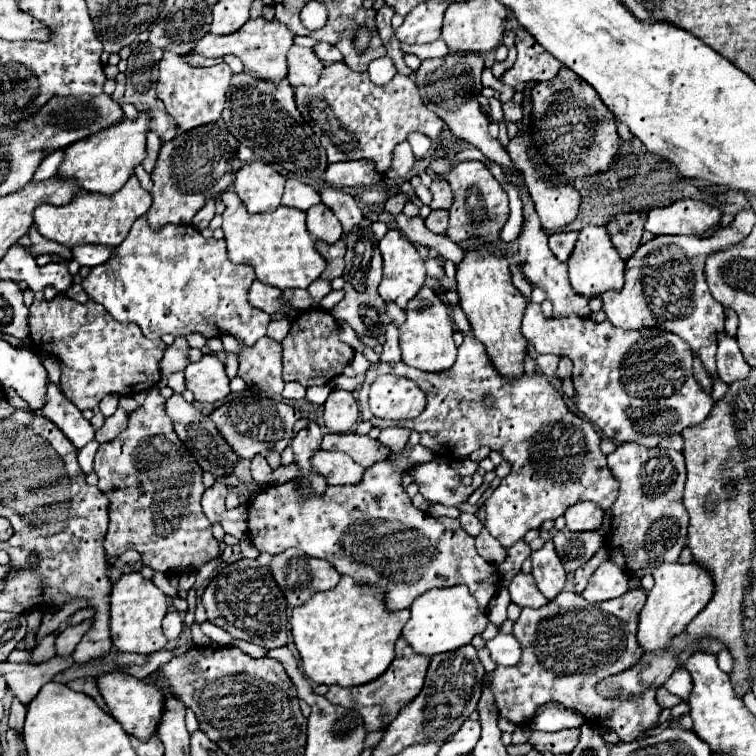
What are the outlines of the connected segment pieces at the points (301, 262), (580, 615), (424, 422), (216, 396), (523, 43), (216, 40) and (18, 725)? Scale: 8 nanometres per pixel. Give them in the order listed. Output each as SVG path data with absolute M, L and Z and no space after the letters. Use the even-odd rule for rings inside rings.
M233 190L221 194L227 210L223 212L223 232L227 240L227 252L235 264L251 264L255 268L257 280L279 290L287 288L307 288L325 270L327 262L315 250L315 240L305 228L305 214L279 206L271 214L249 214Z
M633 588L615 600L591 604L575 592L561 592L555 600L551 600L549 604L545 604L537 610L523 608L519 620L513 626L513 634L521 642L521 648L523 648L521 662L511 668L497 668L493 672L493 676L487 676L487 680L491 680L491 690L495 694L495 704L499 708L499 716L515 722L517 726L529 726L529 722L533 720L539 706L543 706L547 702L561 702L567 708L581 712L589 724L617 732L621 742L633 742L639 736L643 736L645 732L657 728L659 714L663 712L663 708L657 702L645 702L643 698L621 702L621 700L603 698L597 692L599 680L619 674L619 672L635 666L641 660L643 652L639 652L639 642L635 640L635 628L639 626L639 608L643 608L645 596L647 594L643 588Z
M465 334L453 368L439 374L423 372L403 362L381 362L379 366L371 366L359 392L359 408L361 418L381 430L403 426L419 432L419 444L441 458L457 460L459 456L469 456L471 448L489 446L511 462L513 468L511 476L505 478L505 486L497 486L485 502L485 526L503 548L511 548L527 530L541 528L545 520L563 516L573 504L591 500L607 510L617 498L619 482L607 468L605 454L599 450L601 438L591 422L571 412L563 396L543 374L533 374L533 378L523 374L519 380L505 382L503 376L495 372L483 344L471 334ZM381 374L401 374L411 378L427 394L427 408L419 418L411 422L385 422L371 414L367 394L369 386ZM485 396L493 398L489 408L481 404Z
M205 354L199 362L189 364L185 368L185 382L197 402L217 402L231 392L225 366L215 354Z
M517 30L515 46L517 46L517 60L513 68L499 79L503 84L517 86L521 82L551 80L563 66L541 44L537 44L527 30Z
M263 16L249 20L247 24L243 24L237 32L227 34L227 36L215 36L215 34L207 34L203 36L203 40L197 42L193 54L203 54L203 56L227 56L227 54L235 54L243 60L245 64L245 72L251 72L253 76L261 78L261 80L269 80L269 82L279 82L283 78L287 78L287 50L293 46L293 38L295 34L285 26L279 24L275 18L265 20Z
M15 698L15 700L13 700L13 704L11 704L9 728L13 728L21 740L23 740L23 720L25 720L25 706Z

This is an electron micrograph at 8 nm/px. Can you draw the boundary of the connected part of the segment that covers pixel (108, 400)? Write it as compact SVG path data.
M115 394L105 396L105 398L101 400L101 404L99 404L99 408L101 408L103 416L111 416L111 414L115 414L117 406L119 406L119 396L115 396Z

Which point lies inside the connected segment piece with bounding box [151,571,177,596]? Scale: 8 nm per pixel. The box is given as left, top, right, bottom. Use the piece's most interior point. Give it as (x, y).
(161, 581)

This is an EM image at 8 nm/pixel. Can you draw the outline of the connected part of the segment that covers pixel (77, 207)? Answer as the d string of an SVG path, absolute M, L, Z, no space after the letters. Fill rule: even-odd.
M131 176L125 182L125 186L111 196L91 194L91 192L77 192L75 198L65 206L43 204L43 206L35 208L33 220L35 220L35 226L37 226L37 230L43 238L59 242L67 248L75 248L75 244L119 246L127 238L127 232L131 230L131 224L139 216L145 216L149 208L151 208L151 194L141 188L137 176Z

